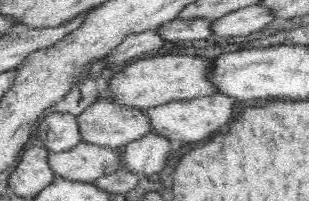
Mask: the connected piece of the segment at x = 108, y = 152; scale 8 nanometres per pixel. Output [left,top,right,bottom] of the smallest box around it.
[48,142,122,183]

